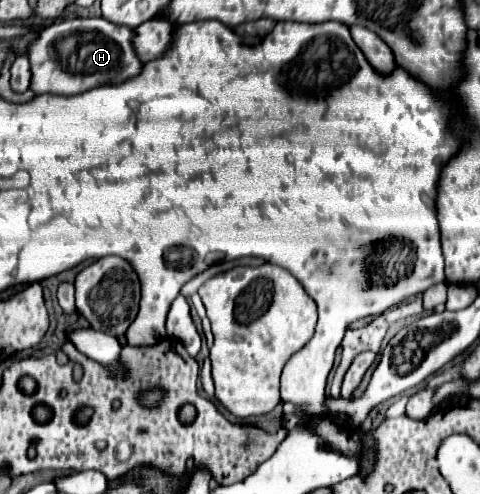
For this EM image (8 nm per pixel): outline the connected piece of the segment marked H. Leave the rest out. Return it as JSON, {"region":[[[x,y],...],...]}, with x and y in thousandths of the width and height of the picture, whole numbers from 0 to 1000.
{"region":[[[152,36],[81,61],[56,101],[65,126],[65,182],[73,190],[156,194],[177,182],[248,170],[294,146],[294,126],[269,93],[277,61],[223,45],[219,36]]]}

